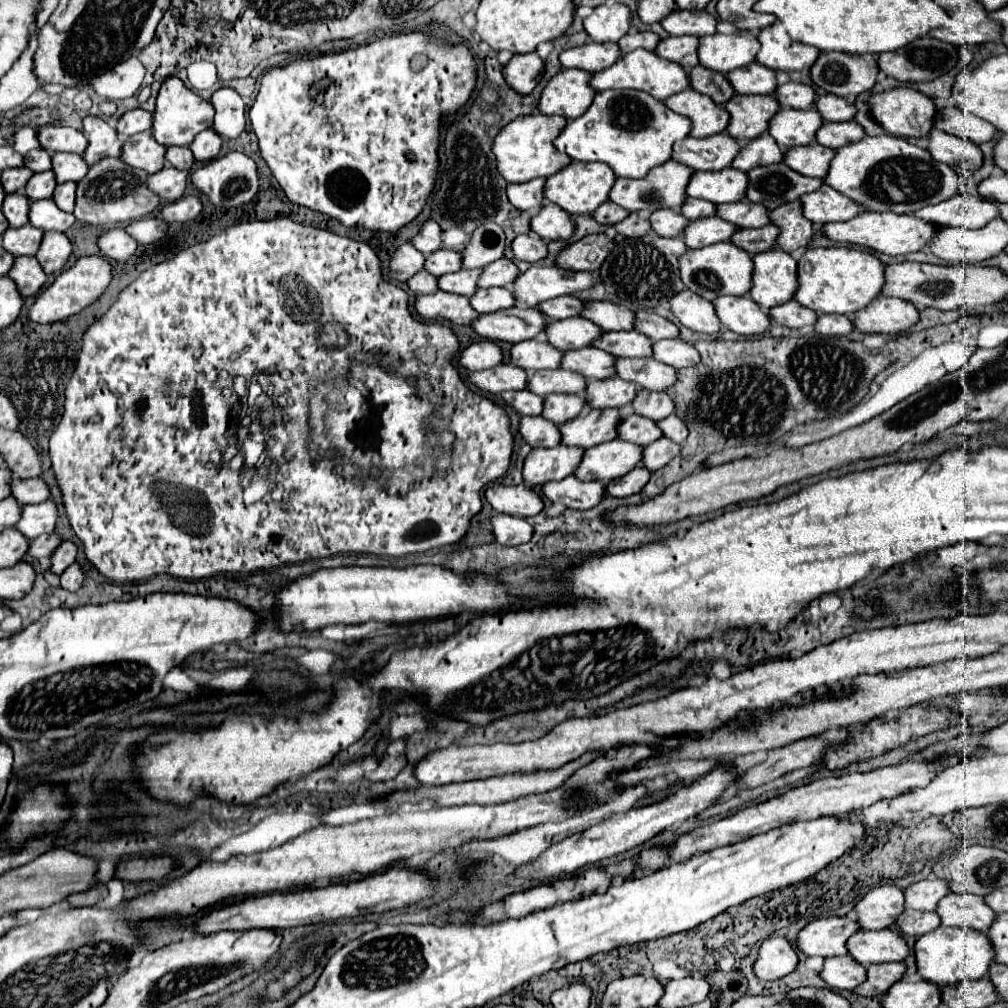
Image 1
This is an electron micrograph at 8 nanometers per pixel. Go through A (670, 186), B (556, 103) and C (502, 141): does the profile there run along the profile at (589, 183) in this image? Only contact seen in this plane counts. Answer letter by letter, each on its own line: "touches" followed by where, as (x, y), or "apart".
A: touches (610, 188)
B: apart
C: touches (559, 170)

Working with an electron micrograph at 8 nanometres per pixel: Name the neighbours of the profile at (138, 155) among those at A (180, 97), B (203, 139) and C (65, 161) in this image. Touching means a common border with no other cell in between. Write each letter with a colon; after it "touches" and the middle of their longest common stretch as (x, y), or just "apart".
A: touches (156, 141)
B: apart
C: apart

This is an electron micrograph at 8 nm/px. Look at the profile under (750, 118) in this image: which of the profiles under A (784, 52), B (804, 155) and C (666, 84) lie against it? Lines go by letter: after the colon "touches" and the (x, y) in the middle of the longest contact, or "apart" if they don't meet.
A: apart
B: apart
C: apart

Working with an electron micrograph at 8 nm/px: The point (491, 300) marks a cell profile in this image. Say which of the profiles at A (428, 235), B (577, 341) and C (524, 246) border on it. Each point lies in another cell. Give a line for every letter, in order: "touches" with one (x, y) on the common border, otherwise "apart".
A: apart
B: apart
C: apart

